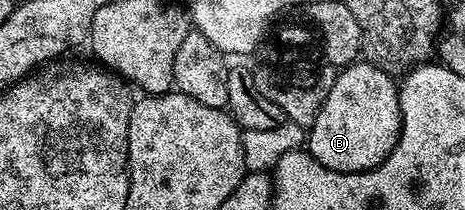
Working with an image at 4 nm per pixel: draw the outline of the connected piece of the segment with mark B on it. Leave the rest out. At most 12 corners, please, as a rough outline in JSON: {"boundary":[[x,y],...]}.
{"boundary":[[385,68],[341,69],[308,130],[337,172],[368,172],[402,132]]}

